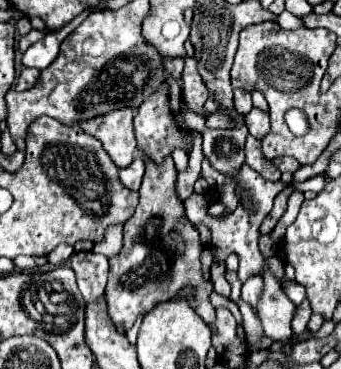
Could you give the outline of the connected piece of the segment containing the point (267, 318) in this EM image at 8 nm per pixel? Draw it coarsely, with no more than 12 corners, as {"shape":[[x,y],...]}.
{"shape":[[263,273],[255,311],[269,339],[293,335],[295,305],[277,277]]}

